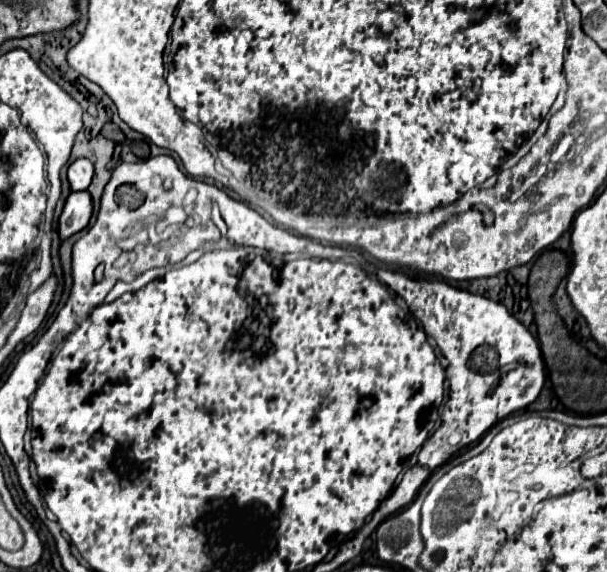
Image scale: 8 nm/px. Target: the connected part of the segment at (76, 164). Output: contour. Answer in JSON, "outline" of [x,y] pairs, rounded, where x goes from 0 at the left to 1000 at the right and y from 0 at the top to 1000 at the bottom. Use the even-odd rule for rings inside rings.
{"outline":[[[140,274],[124,278],[124,281],[114,288],[114,302],[110,302],[114,320],[117,320],[117,330],[120,330],[120,334],[137,334],[137,330],[143,330],[143,327],[150,323],[153,299],[157,299],[157,292],[153,292],[153,285],[150,285],[147,278],[140,278]]]}

